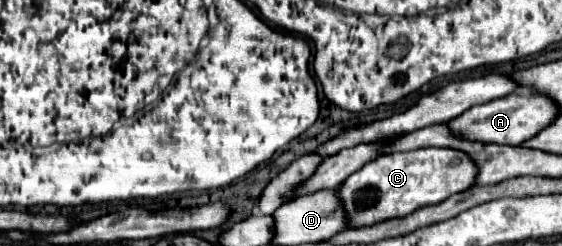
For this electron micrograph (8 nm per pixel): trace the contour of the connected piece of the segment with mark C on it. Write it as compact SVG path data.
M426 147L408 153L382 155L366 163L354 175L346 177L336 191L340 195L338 199L346 215L346 227L360 229L410 215L412 211L426 205L442 203L454 193L470 189L474 179L476 179L476 165L468 155L450 149Z

